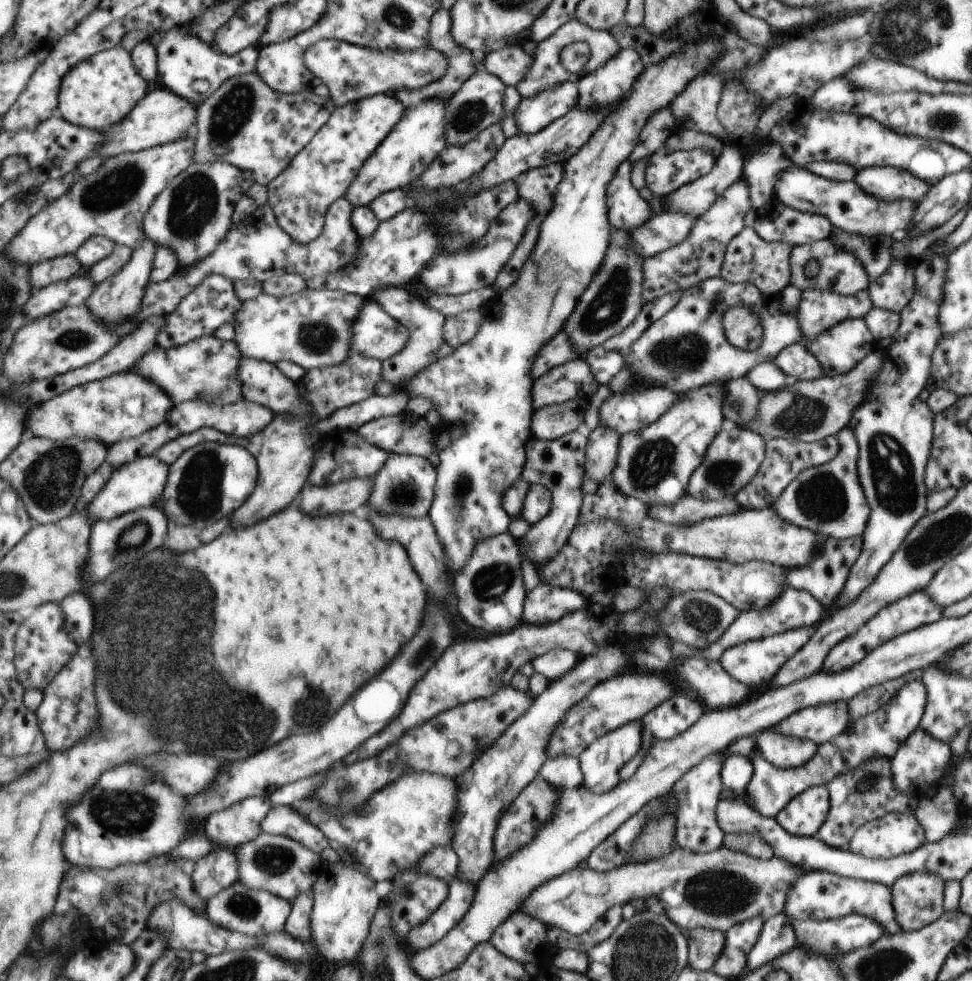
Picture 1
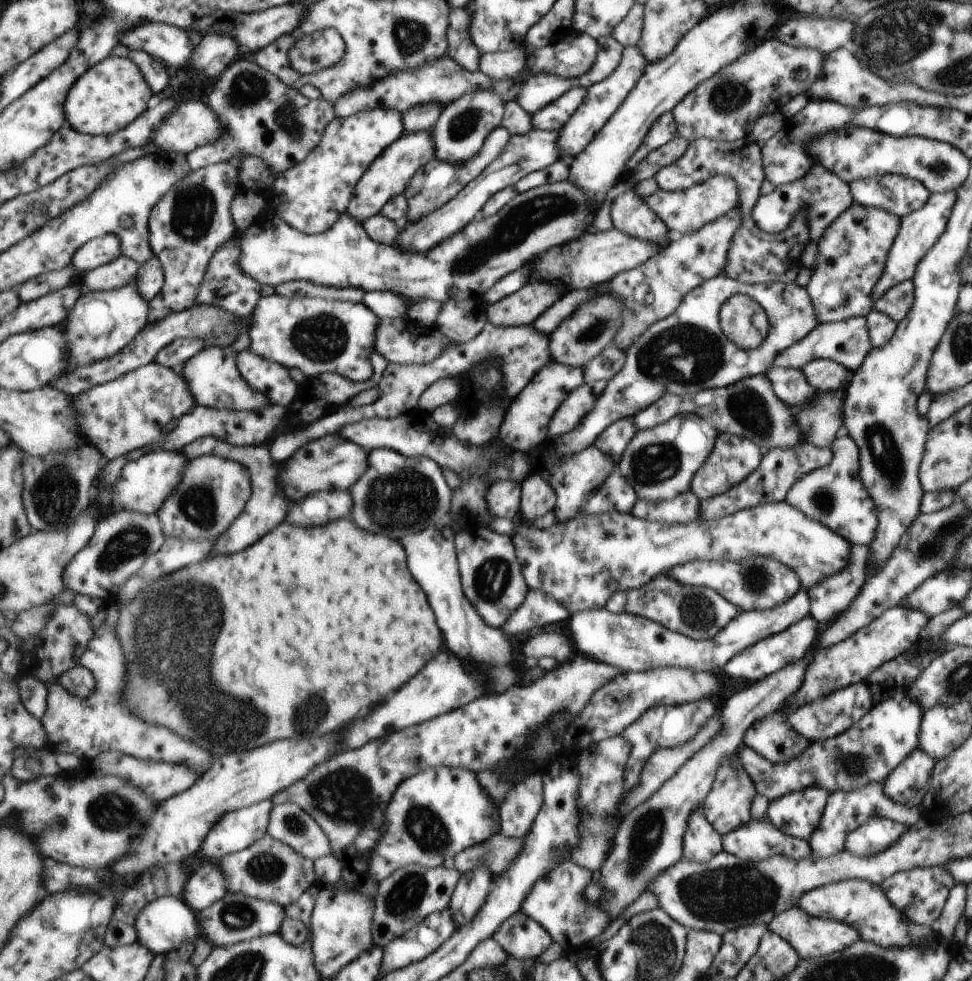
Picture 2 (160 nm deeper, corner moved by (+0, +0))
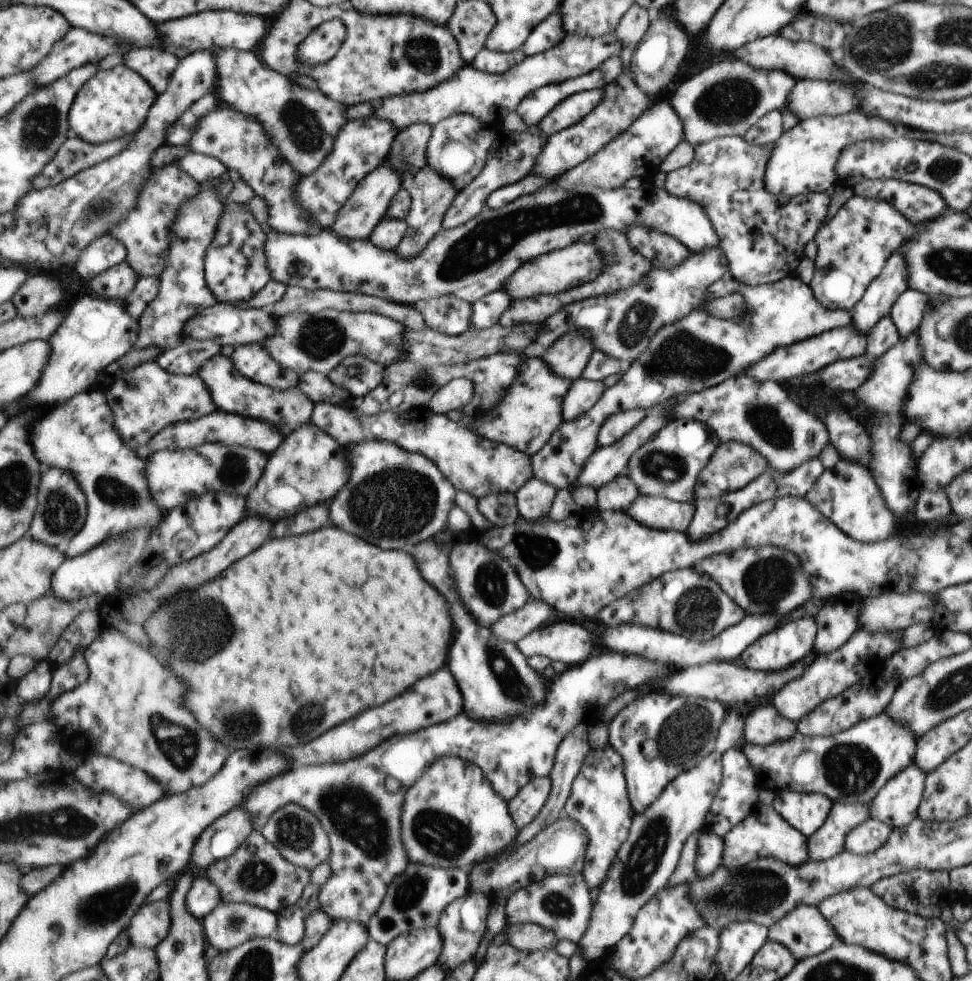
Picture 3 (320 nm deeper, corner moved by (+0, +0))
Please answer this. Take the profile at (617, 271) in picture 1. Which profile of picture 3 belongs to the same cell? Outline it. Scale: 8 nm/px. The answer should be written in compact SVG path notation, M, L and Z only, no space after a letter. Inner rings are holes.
M567 331L565 335L551 343L547 348L547 356L541 356L541 360L547 360L547 366L558 377L574 381L582 376L591 354L595 351L593 338L583 336L581 332Z

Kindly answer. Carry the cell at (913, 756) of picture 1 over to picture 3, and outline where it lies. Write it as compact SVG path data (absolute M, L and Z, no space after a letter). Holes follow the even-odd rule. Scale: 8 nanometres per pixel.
M914 764L898 772L871 799L869 818L882 821L893 830L917 818L926 774Z

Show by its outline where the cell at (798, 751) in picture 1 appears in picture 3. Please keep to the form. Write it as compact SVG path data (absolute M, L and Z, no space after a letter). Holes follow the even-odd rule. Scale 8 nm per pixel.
M770 702L755 705L744 716L742 742L765 746L793 738L797 724L783 717Z

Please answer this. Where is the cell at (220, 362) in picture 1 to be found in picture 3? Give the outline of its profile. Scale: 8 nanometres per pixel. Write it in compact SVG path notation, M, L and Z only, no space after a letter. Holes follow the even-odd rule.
M221 354L211 357L198 372L211 391L213 400L219 409L230 413L239 413L244 417L265 421L283 428L283 434L291 434L295 428L312 422L316 403L307 396L301 387L289 387L287 390L275 388L247 378L235 366L231 357Z

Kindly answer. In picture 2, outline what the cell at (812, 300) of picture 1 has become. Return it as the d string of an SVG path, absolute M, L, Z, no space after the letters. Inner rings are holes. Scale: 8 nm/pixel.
M852 202L815 242L818 256L805 285L819 323L832 323L871 311L870 292L881 276L888 250L900 227L900 217L888 210Z

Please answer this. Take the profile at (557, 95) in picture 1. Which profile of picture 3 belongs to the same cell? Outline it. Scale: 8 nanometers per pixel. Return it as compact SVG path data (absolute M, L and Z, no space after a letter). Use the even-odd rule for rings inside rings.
M591 89L574 93L567 99L563 99L539 124L537 127L545 137L557 134L557 132L578 123L585 115L601 102L604 90Z

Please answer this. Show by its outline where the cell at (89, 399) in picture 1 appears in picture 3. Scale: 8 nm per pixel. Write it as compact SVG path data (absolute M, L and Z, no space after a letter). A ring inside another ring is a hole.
M153 361L135 367L114 383L106 383L103 390L114 410L117 430L136 451L149 444L165 426L196 421L218 409L201 375L176 375Z

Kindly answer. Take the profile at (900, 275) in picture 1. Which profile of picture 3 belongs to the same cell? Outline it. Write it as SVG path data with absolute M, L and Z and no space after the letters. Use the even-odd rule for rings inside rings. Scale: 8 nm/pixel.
M909 287L893 301L888 315L894 321L899 336L906 337L913 333L917 326L921 326L927 306L928 298Z

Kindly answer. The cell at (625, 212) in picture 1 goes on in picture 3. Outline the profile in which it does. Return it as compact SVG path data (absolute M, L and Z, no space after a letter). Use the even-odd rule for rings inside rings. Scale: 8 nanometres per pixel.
M642 225L623 230L630 245L653 267L668 269L681 264L690 254L685 245L665 233L648 231Z

